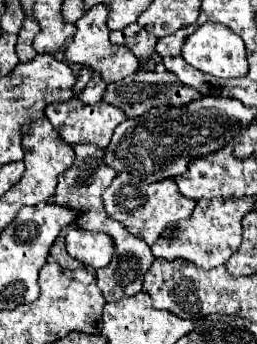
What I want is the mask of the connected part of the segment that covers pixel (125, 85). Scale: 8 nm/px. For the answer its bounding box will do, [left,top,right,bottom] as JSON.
[103,71,199,117]

